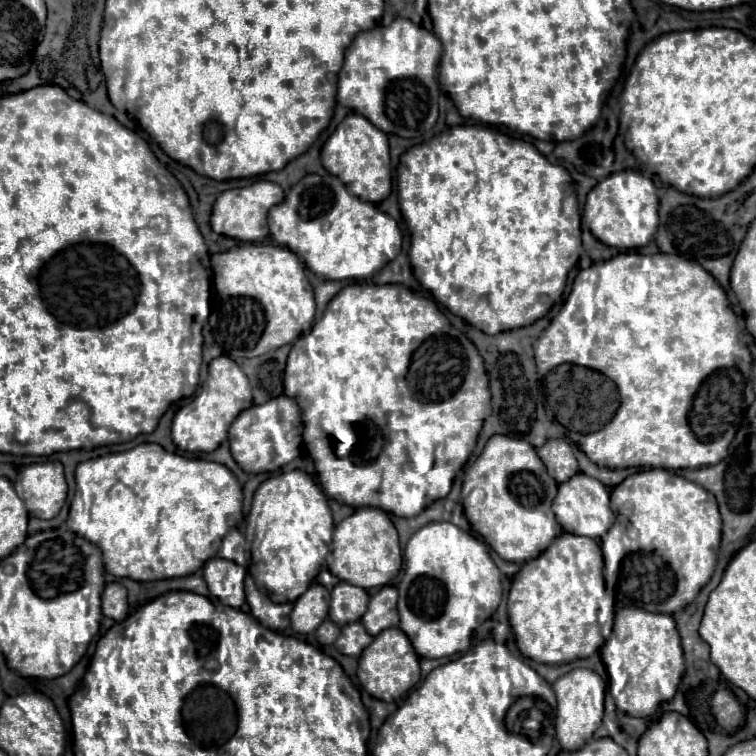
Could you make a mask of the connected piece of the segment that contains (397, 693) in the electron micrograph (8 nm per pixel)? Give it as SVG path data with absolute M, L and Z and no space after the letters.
M388 628L374 638L374 642L362 652L358 666L358 680L362 688L378 700L396 702L402 700L420 680L418 654L414 652L410 640L400 628Z

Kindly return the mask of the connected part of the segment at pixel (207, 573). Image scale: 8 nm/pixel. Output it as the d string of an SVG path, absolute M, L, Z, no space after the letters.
M212 558L204 566L204 580L210 592L222 604L240 608L244 604L244 576L246 568L224 558Z

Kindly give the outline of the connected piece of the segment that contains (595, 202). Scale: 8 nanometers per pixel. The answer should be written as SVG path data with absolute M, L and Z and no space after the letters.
M622 170L598 182L584 206L584 224L606 246L640 248L646 246L658 228L658 194L650 178L636 170Z

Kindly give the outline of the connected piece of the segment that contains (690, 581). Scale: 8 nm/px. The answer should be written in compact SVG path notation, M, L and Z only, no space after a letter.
M650 468L632 474L622 484L614 486L610 492L610 504L616 520L612 528L602 536L602 552L606 564L604 576L608 586L610 570L616 570L616 600L622 606L634 606L662 614L674 614L688 606L698 596L702 586L708 584L716 566L722 530L716 498L700 484L690 482L674 471Z

